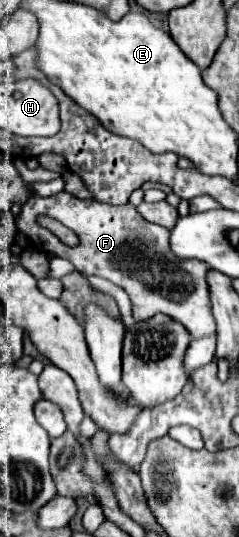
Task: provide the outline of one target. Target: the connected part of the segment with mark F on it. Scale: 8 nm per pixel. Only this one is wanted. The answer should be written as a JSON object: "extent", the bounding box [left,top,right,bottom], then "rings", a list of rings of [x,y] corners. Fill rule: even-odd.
{"extent":[16,191,216,339],"rings":[[[66,191],[50,197],[32,195],[32,199],[22,205],[20,215],[16,217],[16,227],[36,249],[68,259],[84,275],[104,277],[122,287],[132,299],[134,321],[142,323],[162,313],[186,327],[192,339],[202,339],[216,333],[216,321],[210,309],[206,263],[190,259],[184,261],[182,267],[176,267],[176,259],[170,255],[168,247],[170,231],[142,219],[142,215],[138,215],[130,203],[116,207],[92,199],[78,199]],[[36,215],[48,215],[72,229],[78,235],[78,247],[74,249],[64,245],[52,231],[40,227],[36,223]]]}

